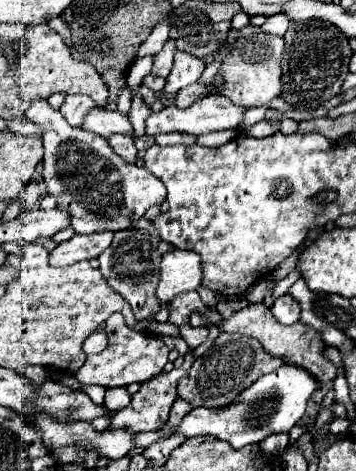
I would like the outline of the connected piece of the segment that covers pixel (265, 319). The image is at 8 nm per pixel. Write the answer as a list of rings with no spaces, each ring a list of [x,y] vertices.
[[[248,304],[246,308],[238,310],[236,314],[232,314],[232,318],[222,320],[220,322],[224,332],[238,332],[238,334],[250,334],[252,338],[258,338],[260,344],[264,346],[264,350],[268,350],[272,356],[280,356],[284,358],[288,364],[296,364],[302,366],[304,370],[312,372],[312,376],[318,382],[330,382],[336,376],[336,366],[332,366],[328,360],[322,358],[320,350],[324,350],[324,342],[320,338],[320,334],[316,334],[314,330],[308,330],[308,326],[302,326],[300,322],[292,324],[292,326],[284,326],[280,324],[270,308],[266,304]]]

